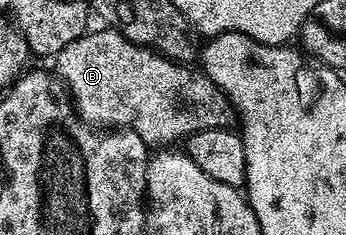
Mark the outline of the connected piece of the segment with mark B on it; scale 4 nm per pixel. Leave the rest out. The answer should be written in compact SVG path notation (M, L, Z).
M89 30L78 41L70 41L70 45L66 45L66 49L62 49L54 57L55 74L66 88L76 114L84 122L91 123L97 129L133 131L152 149L175 144L172 143L175 139L183 140L196 131L205 131L211 127L227 128L231 119L233 122L234 108L229 103L228 96L222 93L222 89L218 89L218 85L214 85L214 81L203 70L175 63L150 47L140 47L139 44L130 42L118 30L103 30Z

